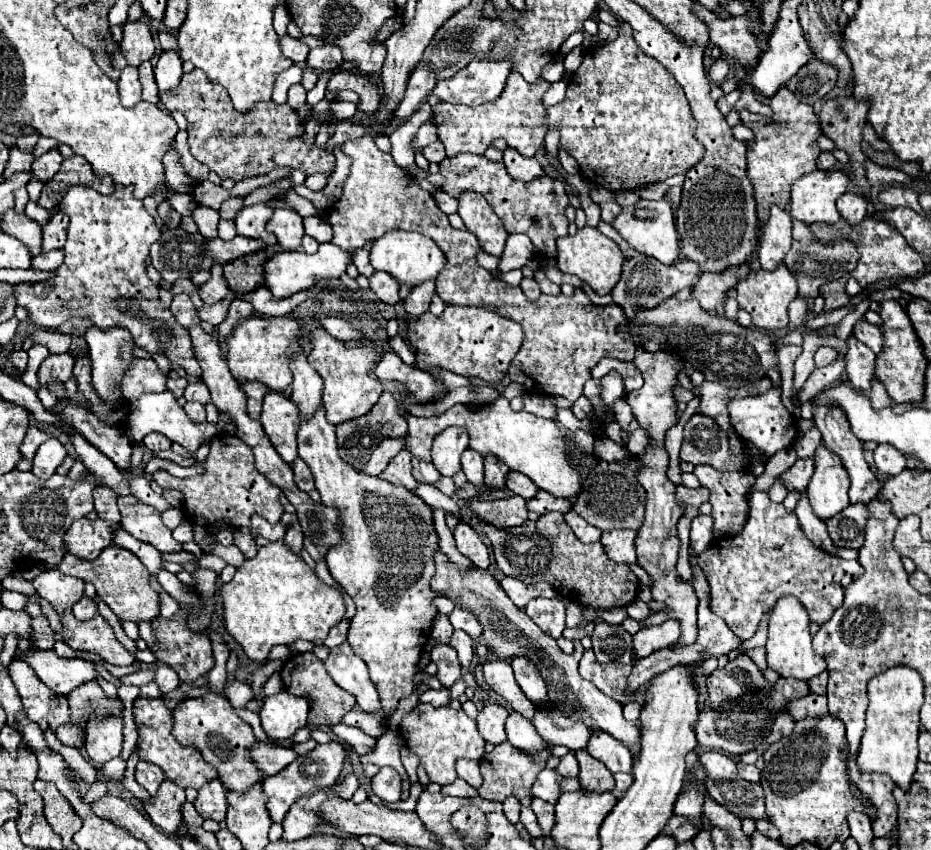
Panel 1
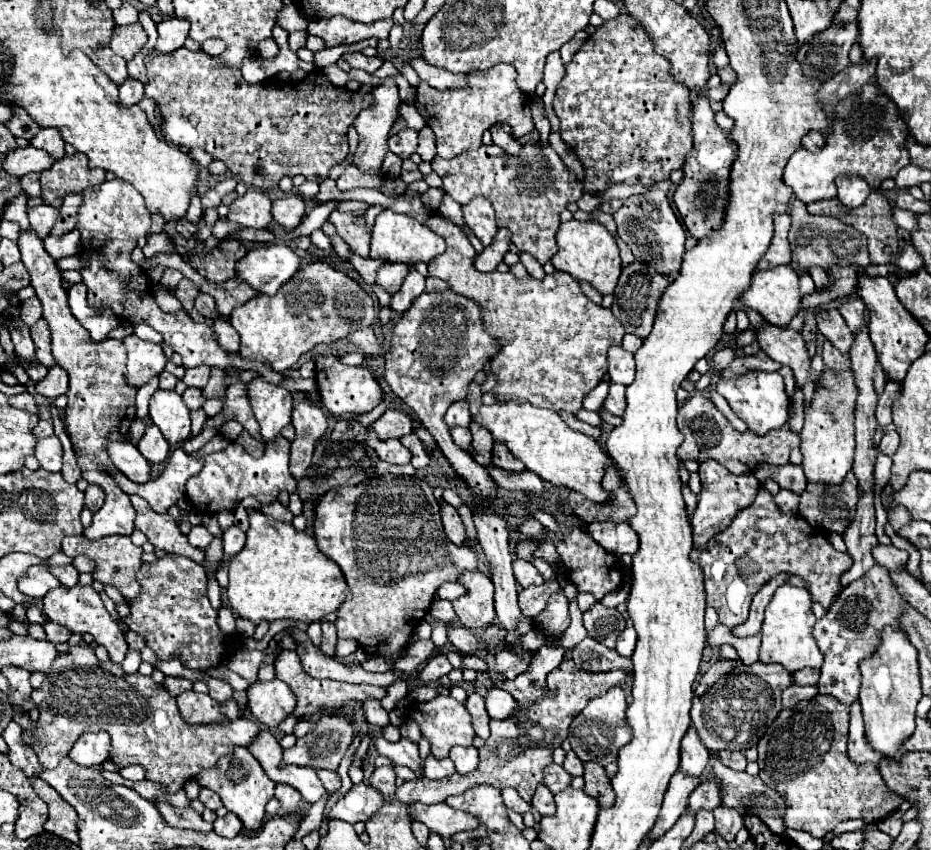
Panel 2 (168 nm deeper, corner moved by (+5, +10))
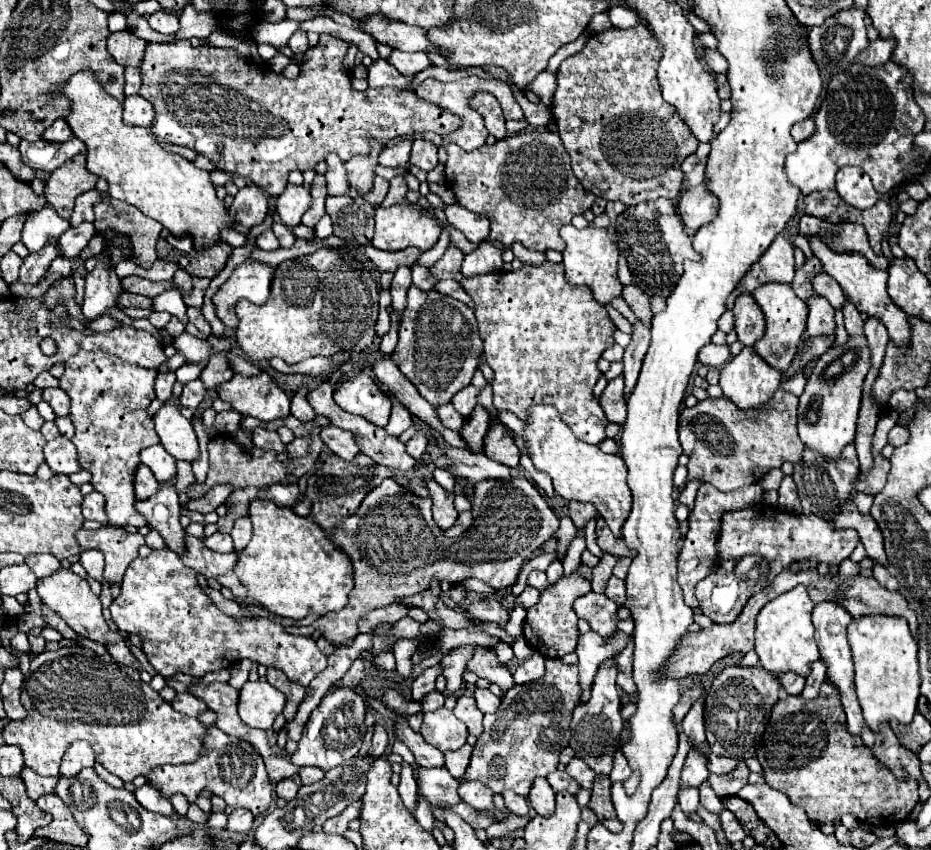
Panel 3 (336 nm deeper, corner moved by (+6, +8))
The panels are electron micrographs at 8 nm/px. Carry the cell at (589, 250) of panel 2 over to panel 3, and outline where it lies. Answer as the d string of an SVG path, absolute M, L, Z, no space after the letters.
M565 224L561 228L561 238L565 240L567 248L563 252L563 266L565 266L565 278L569 284L585 284L591 288L593 298L599 304L609 304L613 298L621 296L623 284L617 278L617 246L607 236L603 228L587 226L583 230L577 230L573 224Z

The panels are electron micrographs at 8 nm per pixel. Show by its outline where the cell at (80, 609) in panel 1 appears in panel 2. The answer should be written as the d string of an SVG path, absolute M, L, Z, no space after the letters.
M44 560L44 566L50 568L50 572L64 584L64 586L76 586L78 582L78 570L72 564L62 564L62 566L54 566L50 562Z

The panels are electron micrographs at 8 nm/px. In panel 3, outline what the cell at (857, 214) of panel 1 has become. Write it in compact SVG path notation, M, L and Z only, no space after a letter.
M845 166L837 172L837 194L853 208L869 208L879 200L871 178L857 166Z

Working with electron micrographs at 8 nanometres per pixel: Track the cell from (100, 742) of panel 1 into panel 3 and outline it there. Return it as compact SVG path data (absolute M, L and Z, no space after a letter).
M83 740L73 742L61 762L61 776L75 776L79 774L83 768L93 766L95 764L95 752L91 748L91 744L85 744Z

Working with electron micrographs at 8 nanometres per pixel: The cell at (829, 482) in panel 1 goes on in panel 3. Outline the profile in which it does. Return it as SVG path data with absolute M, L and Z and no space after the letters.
M865 336L849 338L847 344L827 350L811 370L805 392L799 398L799 438L825 460L841 458L847 444L855 440L857 412L861 406L863 380L871 368L871 356Z

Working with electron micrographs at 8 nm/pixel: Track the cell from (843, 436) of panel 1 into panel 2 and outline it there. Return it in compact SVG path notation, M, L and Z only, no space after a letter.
M762 324L756 330L756 342L760 348L776 362L788 364L794 370L796 382L800 386L806 384L810 376L810 358L806 350L806 342L800 332L794 332L790 328L774 328L772 324Z

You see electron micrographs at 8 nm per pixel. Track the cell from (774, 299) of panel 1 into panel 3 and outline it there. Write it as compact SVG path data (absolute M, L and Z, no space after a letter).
M769 282L763 284L759 288L755 288L751 292L751 296L755 298L755 302L759 304L759 308L765 314L767 320L767 330L765 336L753 346L753 350L759 354L759 358L765 358L767 364L771 364L775 370L779 372L787 372L789 364L795 358L797 352L797 344L801 342L801 336L805 332L805 324L807 324L807 304L793 292L793 288L789 284L781 284L781 282Z

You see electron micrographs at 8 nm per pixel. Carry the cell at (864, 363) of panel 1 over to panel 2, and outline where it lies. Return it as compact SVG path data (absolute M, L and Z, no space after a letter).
M822 310L816 314L816 328L822 336L826 336L826 340L832 342L832 346L836 346L840 352L848 352L854 340L852 330L846 326L846 322L842 322L842 316L838 314L838 310Z

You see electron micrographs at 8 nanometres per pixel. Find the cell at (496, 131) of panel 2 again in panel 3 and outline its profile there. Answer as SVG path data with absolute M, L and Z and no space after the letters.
M477 92L471 106L483 114L483 120L485 120L485 128L489 130L489 134L493 134L497 140L503 140L507 138L507 130L505 130L505 118L503 118L503 112L501 112L501 106L499 102L487 94L487 92Z

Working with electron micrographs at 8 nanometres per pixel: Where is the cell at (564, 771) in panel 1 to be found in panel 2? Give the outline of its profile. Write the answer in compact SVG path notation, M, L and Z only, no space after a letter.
M570 750L568 754L566 754L566 760L564 760L564 764L562 764L566 770L568 770L568 774L572 774L572 776L582 776L584 774L584 764L578 760L578 756Z

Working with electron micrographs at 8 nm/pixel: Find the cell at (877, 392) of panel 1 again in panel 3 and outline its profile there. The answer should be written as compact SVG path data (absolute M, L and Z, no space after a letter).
M847 302L845 308L843 308L843 314L845 314L847 334L849 334L849 336L861 336L861 334L863 334L863 320L861 320L859 310L857 310L851 302Z

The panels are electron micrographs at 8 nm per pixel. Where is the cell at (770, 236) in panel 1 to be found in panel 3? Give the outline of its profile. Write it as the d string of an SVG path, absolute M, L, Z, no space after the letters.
M781 234L767 248L765 256L761 256L761 260L757 264L753 264L753 268L745 274L745 278L739 284L739 290L741 290L741 294L753 292L757 286L761 286L765 282L775 282L775 280L791 284L793 274L795 274L793 244Z

